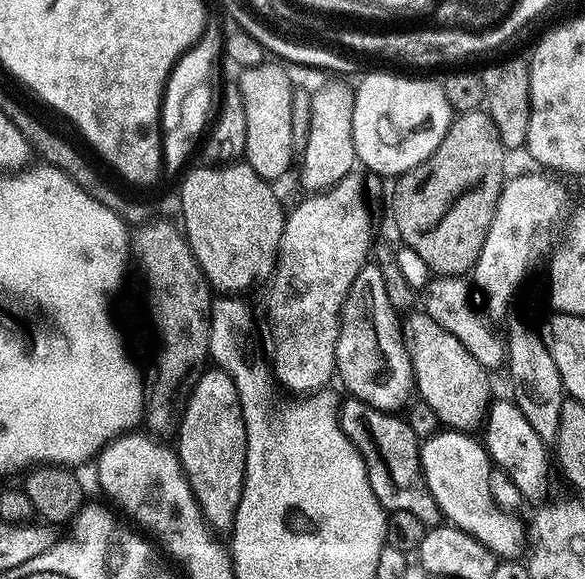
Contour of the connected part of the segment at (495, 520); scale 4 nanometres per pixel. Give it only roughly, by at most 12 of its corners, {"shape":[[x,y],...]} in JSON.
{"shape":[[473,433],[421,443],[443,519],[502,560],[528,530],[492,496],[492,459]]}

